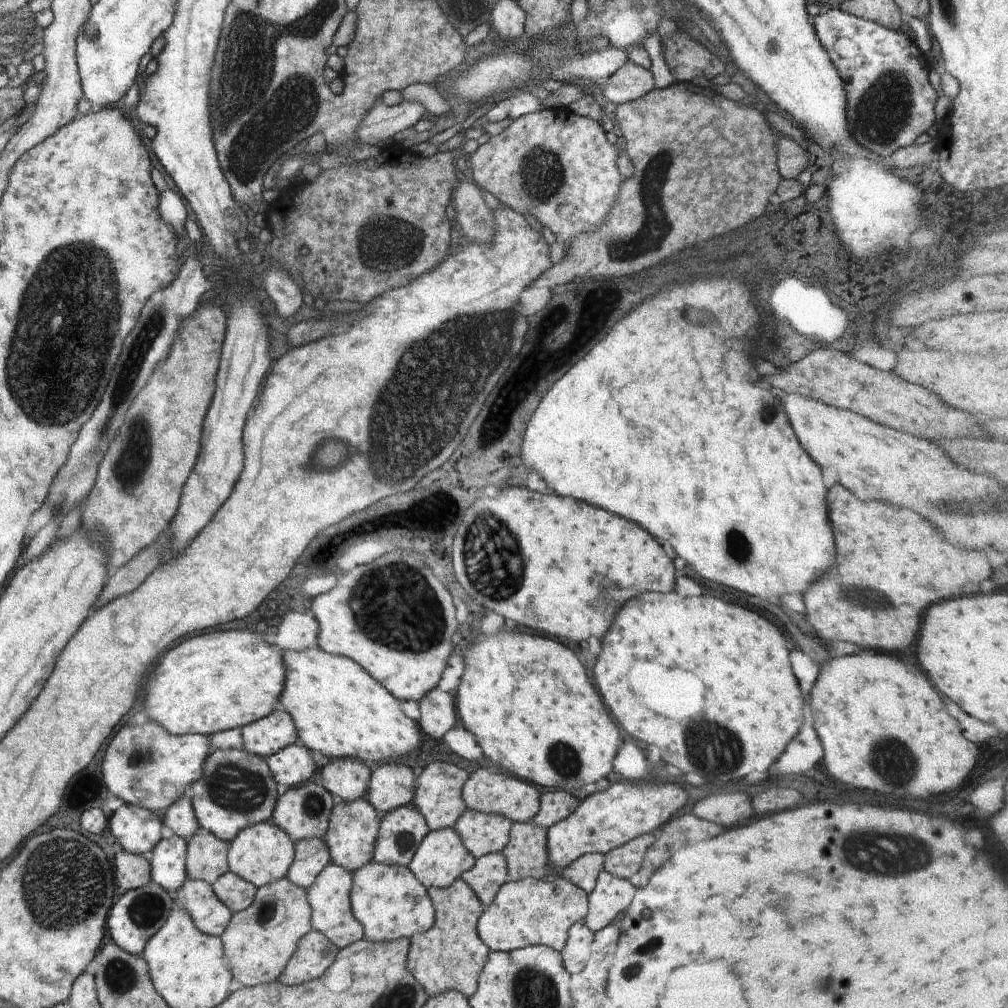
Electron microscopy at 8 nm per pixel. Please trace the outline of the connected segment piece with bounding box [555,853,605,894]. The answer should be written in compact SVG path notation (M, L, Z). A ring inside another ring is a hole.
M588 853L574 860L572 864L564 866L564 870L560 874L556 874L555 877L564 878L580 890L584 890L586 894L590 894L596 886L598 875L603 871L604 861L605 855Z

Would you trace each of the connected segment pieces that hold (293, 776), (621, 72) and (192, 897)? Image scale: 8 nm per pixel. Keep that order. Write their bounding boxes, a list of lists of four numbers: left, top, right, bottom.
[[267,742,316,786],[596,61,654,105],[173,878,233,937]]

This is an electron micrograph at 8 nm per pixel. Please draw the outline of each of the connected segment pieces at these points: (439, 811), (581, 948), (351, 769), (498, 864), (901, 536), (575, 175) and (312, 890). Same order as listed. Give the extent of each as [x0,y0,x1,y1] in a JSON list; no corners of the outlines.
[[411,762,469,831],[561,922,594,975],[322,758,371,802],[460,852,508,907],[801,483,993,652],[471,107,624,247],[307,862,364,949]]

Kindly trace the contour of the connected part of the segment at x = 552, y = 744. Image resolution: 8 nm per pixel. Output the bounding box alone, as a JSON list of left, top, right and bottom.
[455,632,622,793]

